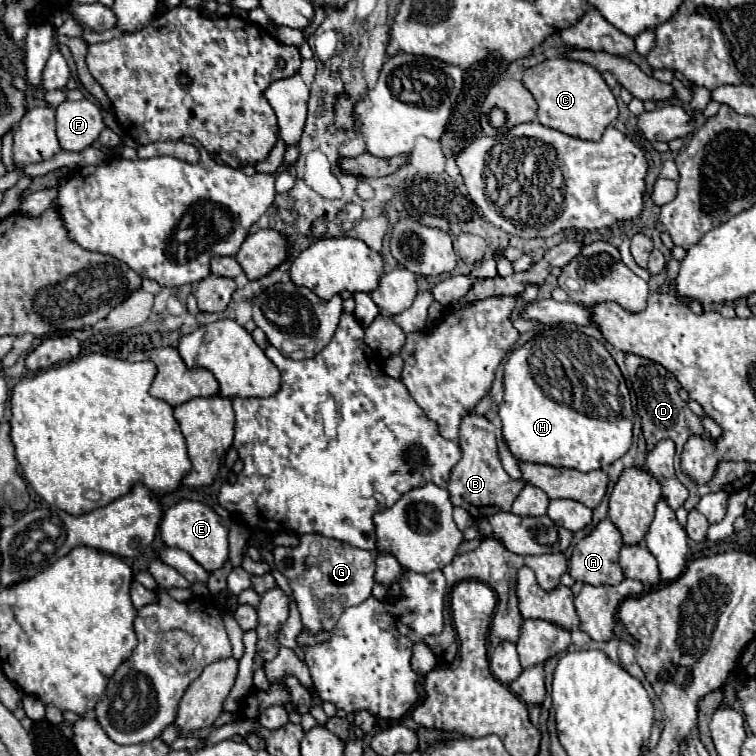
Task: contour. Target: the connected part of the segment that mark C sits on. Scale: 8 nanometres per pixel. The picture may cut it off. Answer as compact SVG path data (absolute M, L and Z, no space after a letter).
M567 57L545 59L543 63L527 69L521 83L531 91L539 105L537 121L569 137L577 137L581 141L599 141L605 127L617 119L617 101L601 73L589 63Z

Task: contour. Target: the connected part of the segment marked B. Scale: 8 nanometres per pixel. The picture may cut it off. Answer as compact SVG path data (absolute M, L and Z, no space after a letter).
M469 413L461 419L459 429L459 447L461 447L461 459L451 471L451 479L447 485L447 491L451 495L451 503L455 507L463 507L473 517L473 507L481 509L483 515L489 515L491 511L509 511L511 503L519 495L519 491L525 487L525 481L513 479L507 475L507 471L501 465L501 459L497 455L497 427L485 419L483 415Z

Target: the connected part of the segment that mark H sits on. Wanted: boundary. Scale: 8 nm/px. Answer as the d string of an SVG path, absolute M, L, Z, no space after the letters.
M575 323L545 327L525 345L511 351L505 365L505 397L499 405L499 417L511 453L529 463L545 463L589 473L621 459L631 447L633 409L625 379L605 345L583 333Z

